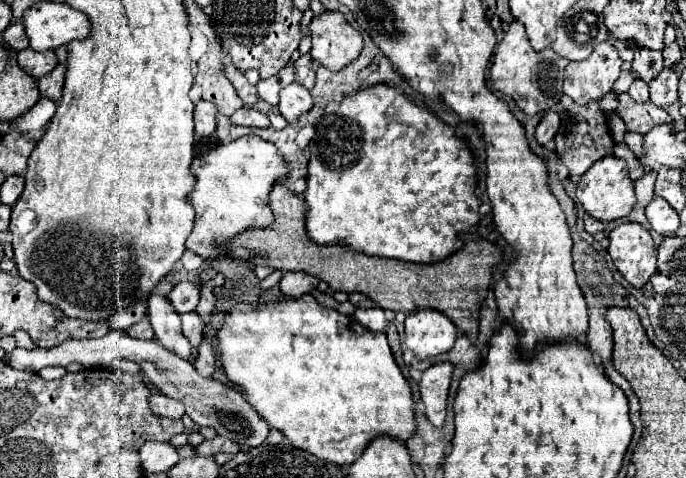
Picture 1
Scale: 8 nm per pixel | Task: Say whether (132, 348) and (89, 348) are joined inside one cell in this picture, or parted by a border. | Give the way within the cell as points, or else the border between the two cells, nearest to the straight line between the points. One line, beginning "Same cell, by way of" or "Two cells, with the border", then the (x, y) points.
Same cell, by way of (111, 345)

